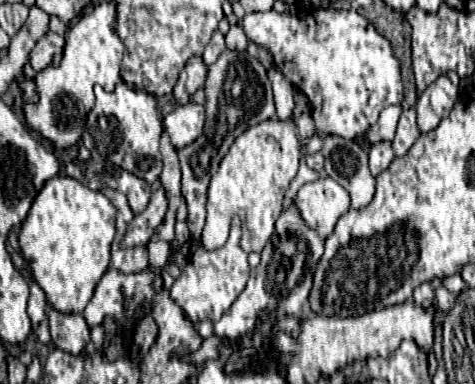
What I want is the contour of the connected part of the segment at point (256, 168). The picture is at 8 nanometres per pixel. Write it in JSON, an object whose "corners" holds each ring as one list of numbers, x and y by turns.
{"corners":[[269,119,239,135,227,151,227,155,221,159,217,173,211,177,207,199,207,223,203,227,201,245,209,251,223,247,229,235,229,223,237,215,243,225,239,245,247,253,261,253,275,229,277,217,281,215,283,195,293,177,297,175,299,157,301,147,297,139,297,127,293,121]]}

